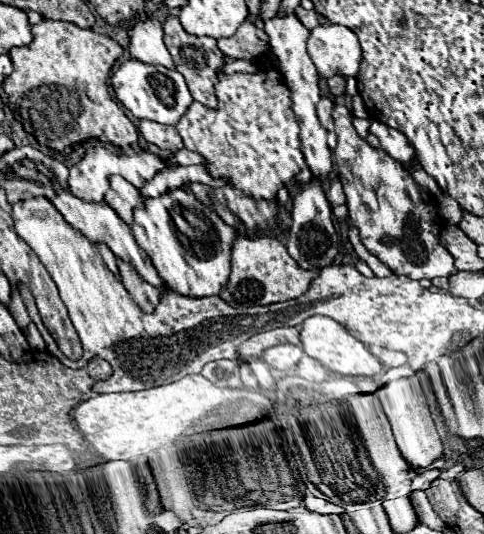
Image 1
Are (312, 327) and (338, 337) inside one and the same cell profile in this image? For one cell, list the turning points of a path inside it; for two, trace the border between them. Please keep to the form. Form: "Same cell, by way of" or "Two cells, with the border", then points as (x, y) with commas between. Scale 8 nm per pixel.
Same cell, by way of (325, 336)

